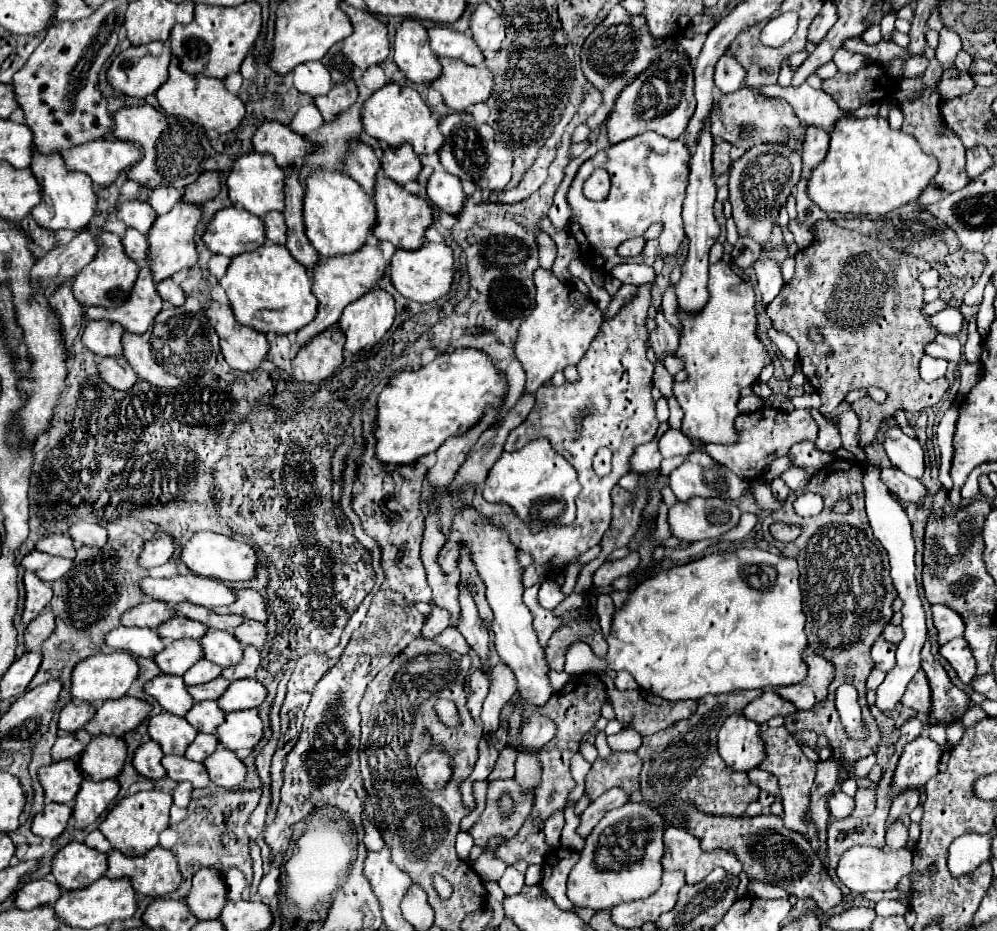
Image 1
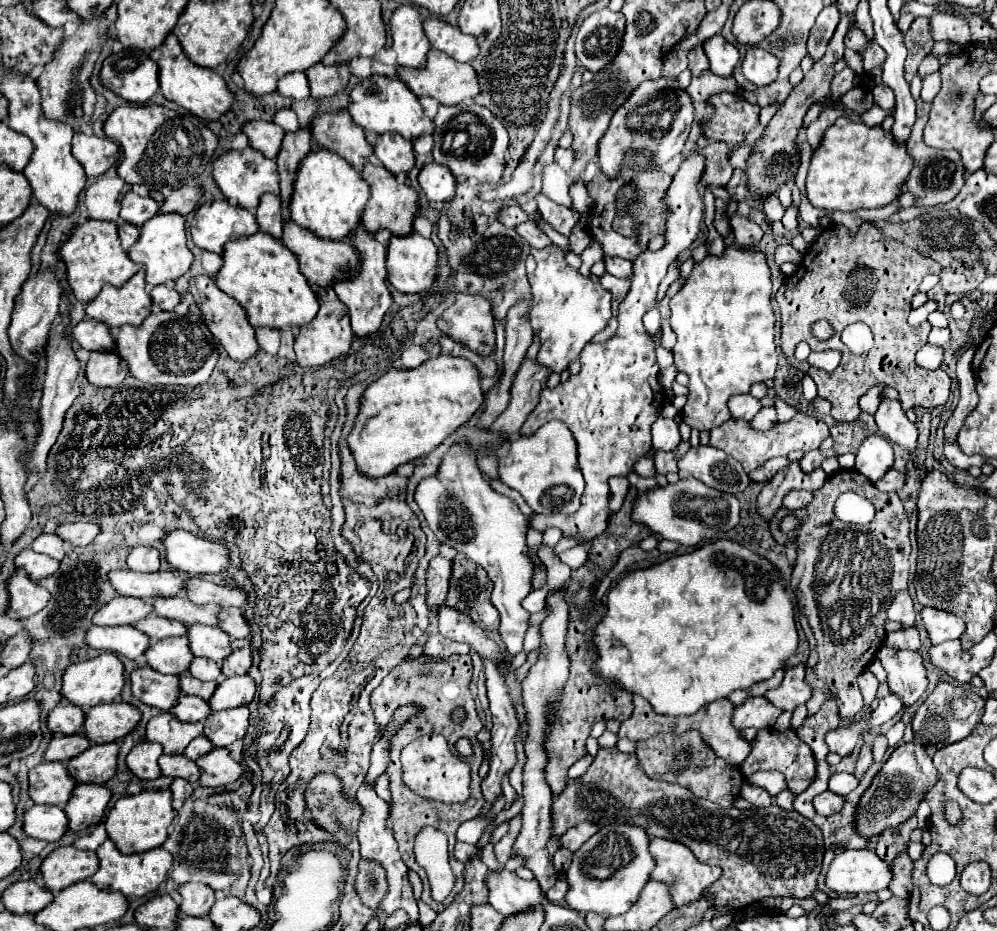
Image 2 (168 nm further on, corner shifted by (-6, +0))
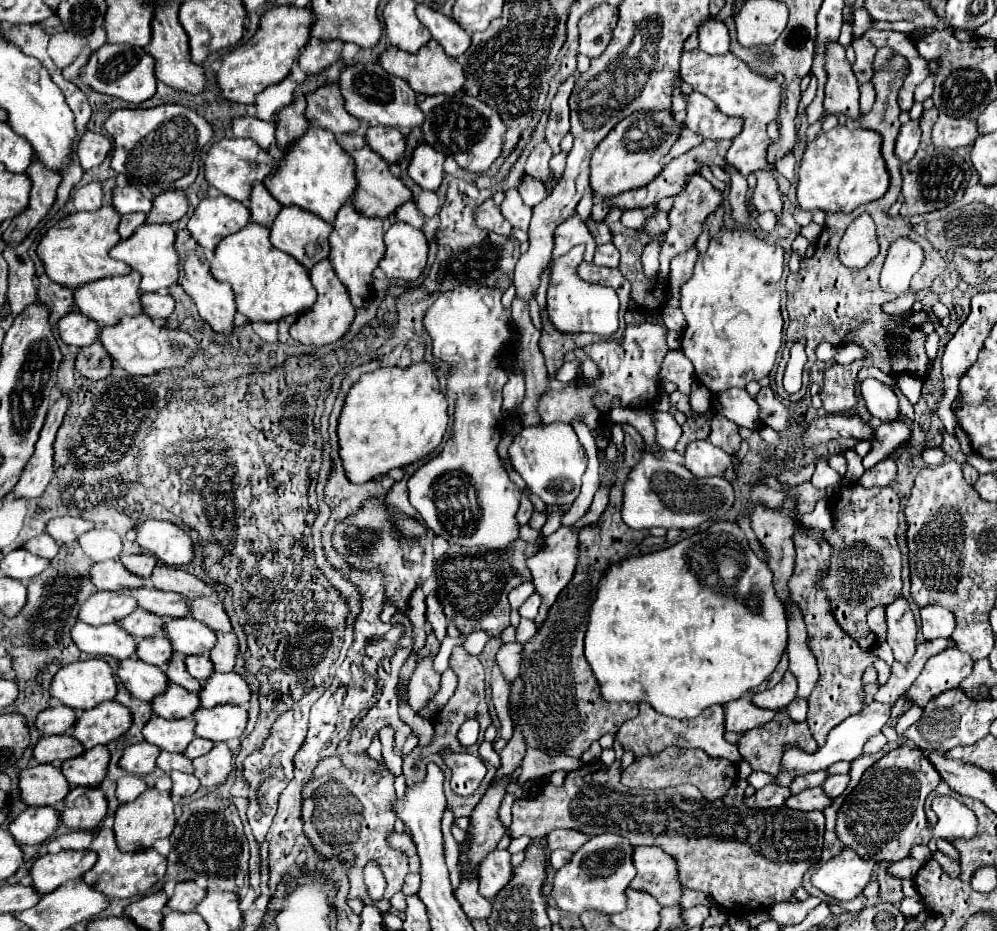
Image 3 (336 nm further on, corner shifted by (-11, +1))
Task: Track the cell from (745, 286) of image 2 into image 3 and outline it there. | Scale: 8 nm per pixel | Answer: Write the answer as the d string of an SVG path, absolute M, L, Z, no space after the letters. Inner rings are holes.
M724 229L710 239L708 251L696 261L692 279L682 285L680 309L686 317L682 351L694 363L696 379L712 395L770 375L782 347L782 269L782 247L770 245L746 229Z

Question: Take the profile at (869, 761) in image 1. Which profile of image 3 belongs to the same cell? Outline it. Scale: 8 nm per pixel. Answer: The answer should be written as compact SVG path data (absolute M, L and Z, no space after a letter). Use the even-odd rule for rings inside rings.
M916 705L910 707L910 709L898 719L898 723L896 723L896 733L902 735L912 723L916 723L916 719L918 719L920 715L922 715L922 709L920 709L920 707L916 707Z

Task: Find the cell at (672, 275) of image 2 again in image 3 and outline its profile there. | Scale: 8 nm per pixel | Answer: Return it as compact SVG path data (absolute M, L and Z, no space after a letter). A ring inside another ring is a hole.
M694 175L688 185L674 197L674 207L672 213L668 213L670 219L670 229L666 231L666 243L662 245L662 253L660 253L660 279L662 285L668 285L668 265L670 259L674 259L676 255L686 253L697 241L699 235L703 231L703 223L712 211L716 211L716 207L720 207L724 203L724 193L714 189L710 181L706 181L702 175Z

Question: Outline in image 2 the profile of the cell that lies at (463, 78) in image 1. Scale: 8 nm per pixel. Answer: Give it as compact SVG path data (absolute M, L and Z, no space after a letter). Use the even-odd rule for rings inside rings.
M431 48L427 52L427 62L423 68L405 68L399 66L397 68L397 78L401 78L401 82L407 84L407 88L415 94L415 96L431 96L435 100L439 100L441 104L459 104L463 100L475 98L477 90L479 90L479 82L477 82L477 74L473 72L473 68L469 64L461 64L455 62L451 56L445 56L445 52L437 52L435 48Z

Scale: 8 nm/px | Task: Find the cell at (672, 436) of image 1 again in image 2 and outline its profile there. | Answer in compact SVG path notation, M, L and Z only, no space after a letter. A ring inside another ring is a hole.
M657 418L655 424L651 426L651 434L653 434L653 448L655 450L675 450L681 442L681 434L677 430L677 424L673 420L667 418Z

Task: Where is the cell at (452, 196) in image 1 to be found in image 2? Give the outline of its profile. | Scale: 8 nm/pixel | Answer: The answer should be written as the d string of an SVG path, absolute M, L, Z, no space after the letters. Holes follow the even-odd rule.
M429 162L419 172L419 186L423 188L429 202L443 202L451 200L455 190L455 178L449 168L437 162Z

